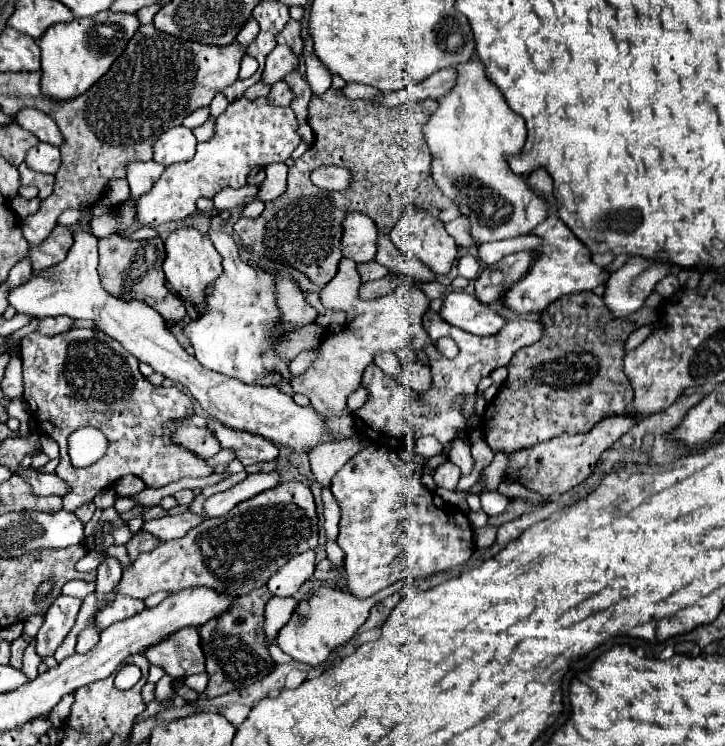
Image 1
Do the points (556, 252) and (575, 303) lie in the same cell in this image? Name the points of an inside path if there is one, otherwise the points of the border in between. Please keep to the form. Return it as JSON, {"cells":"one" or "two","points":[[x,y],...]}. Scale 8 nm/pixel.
{"cells":"two","points":[[543,311],[546,311],[546,308],[549,308],[551,303],[559,300],[562,296],[593,291]]}

